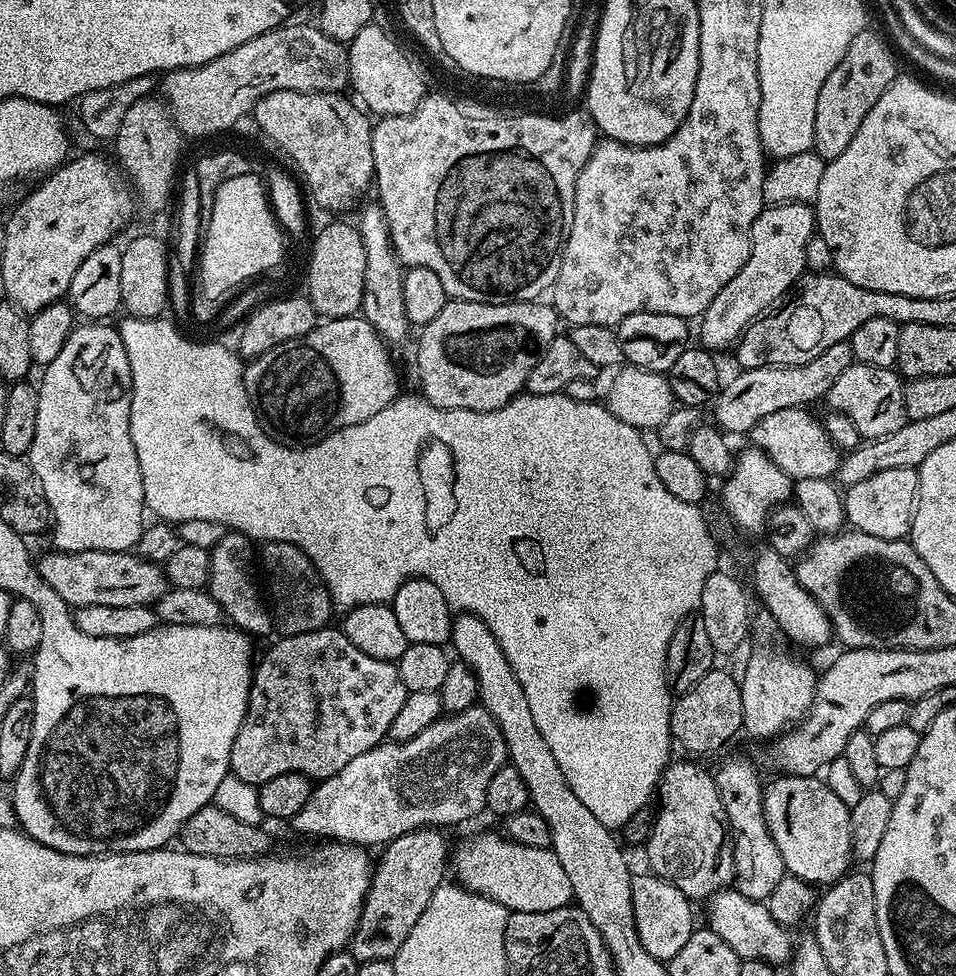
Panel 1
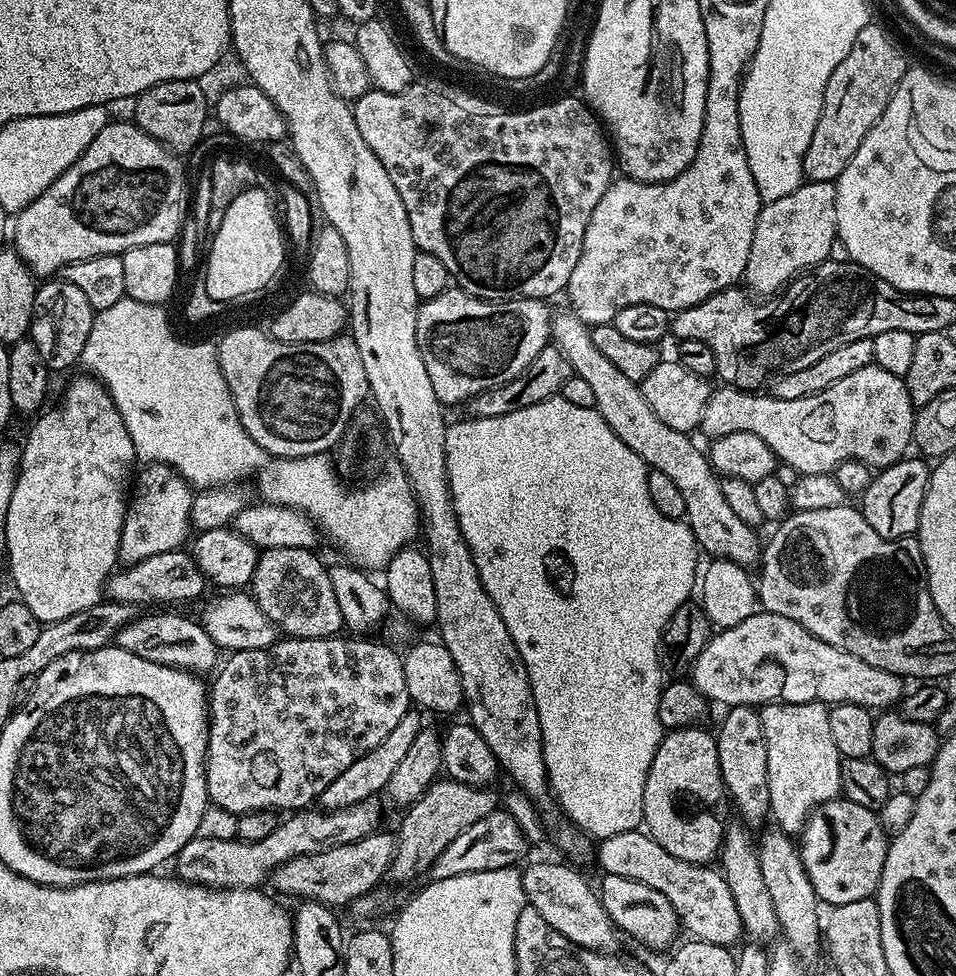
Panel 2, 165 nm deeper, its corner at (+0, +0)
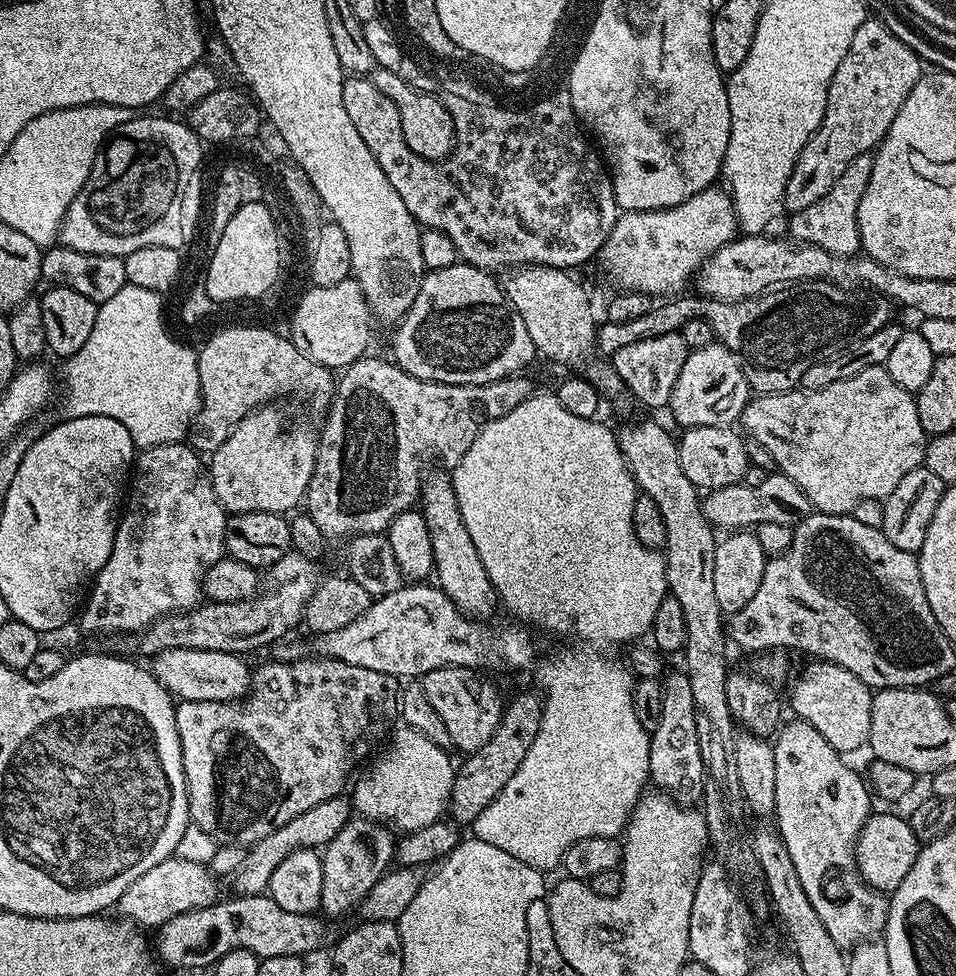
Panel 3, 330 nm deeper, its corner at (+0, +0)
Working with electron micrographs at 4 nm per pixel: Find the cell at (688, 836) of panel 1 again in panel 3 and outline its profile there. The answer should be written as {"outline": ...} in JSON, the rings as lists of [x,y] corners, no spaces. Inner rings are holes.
{"outline":[[[669,671],[662,680],[660,717],[657,728],[650,732],[648,775],[651,783],[676,803],[696,806],[704,799],[704,767],[698,750],[698,726],[694,722],[694,693],[690,691],[687,671],[679,671]]]}

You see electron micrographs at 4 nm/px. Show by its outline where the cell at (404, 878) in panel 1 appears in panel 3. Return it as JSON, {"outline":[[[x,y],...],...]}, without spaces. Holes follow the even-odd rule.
{"outline":[[[536,690],[532,692],[520,692],[511,701],[507,701],[504,709],[504,717],[500,720],[500,725],[494,730],[490,742],[482,746],[476,752],[465,755],[464,765],[456,768],[456,777],[452,783],[452,799],[450,801],[450,816],[457,825],[468,826],[472,821],[490,806],[498,798],[502,786],[514,778],[514,770],[522,766],[522,758],[526,758],[526,753],[530,750],[530,745],[534,743],[535,736],[538,735],[538,726],[542,722],[542,710],[544,701],[541,693]]]}

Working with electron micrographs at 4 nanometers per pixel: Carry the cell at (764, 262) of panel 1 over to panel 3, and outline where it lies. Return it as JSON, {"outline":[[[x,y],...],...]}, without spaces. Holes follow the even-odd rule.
{"outline":[[[859,156],[846,166],[842,178],[818,198],[818,202],[810,202],[806,210],[791,213],[788,228],[797,241],[813,244],[835,256],[855,257],[861,251],[858,234],[858,202],[862,202],[862,194],[866,194],[866,182],[870,182],[872,156]]]}

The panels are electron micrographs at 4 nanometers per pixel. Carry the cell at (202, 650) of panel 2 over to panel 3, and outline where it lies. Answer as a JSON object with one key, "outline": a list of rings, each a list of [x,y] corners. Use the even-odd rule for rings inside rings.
{"outline":[[[170,648],[151,657],[150,671],[177,701],[226,702],[241,699],[248,694],[250,668],[244,665],[244,660],[243,655],[235,652]]]}

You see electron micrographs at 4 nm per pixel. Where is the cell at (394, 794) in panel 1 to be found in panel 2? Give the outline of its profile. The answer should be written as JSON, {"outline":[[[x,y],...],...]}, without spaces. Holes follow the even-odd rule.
{"outline":[[[375,799],[351,804],[333,812],[327,810],[296,810],[289,820],[281,819],[275,829],[261,841],[245,843],[241,839],[202,838],[195,835],[174,857],[175,875],[189,884],[203,884],[209,888],[254,888],[271,877],[276,865],[295,856],[318,852],[333,844],[349,844],[366,838],[381,827],[380,808]]]}

